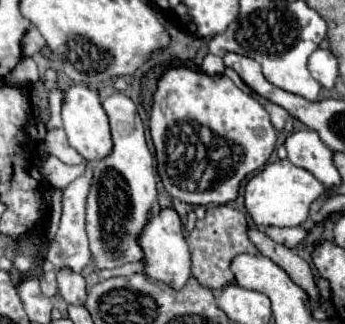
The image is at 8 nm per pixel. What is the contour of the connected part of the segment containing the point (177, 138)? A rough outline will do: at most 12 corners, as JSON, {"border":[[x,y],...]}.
{"border":[[161,73],[165,189],[225,205],[267,163],[269,113],[225,75]]}

